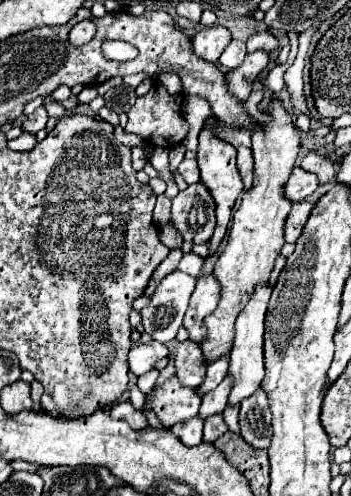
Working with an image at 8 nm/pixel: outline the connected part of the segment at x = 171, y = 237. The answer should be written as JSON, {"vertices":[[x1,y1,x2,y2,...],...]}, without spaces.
{"vertices":[[166,224,166,226,162,226,160,228,160,240,170,248,170,250,174,250,174,248,180,248,182,246,182,236,180,236,180,232,172,226,172,224]]}

